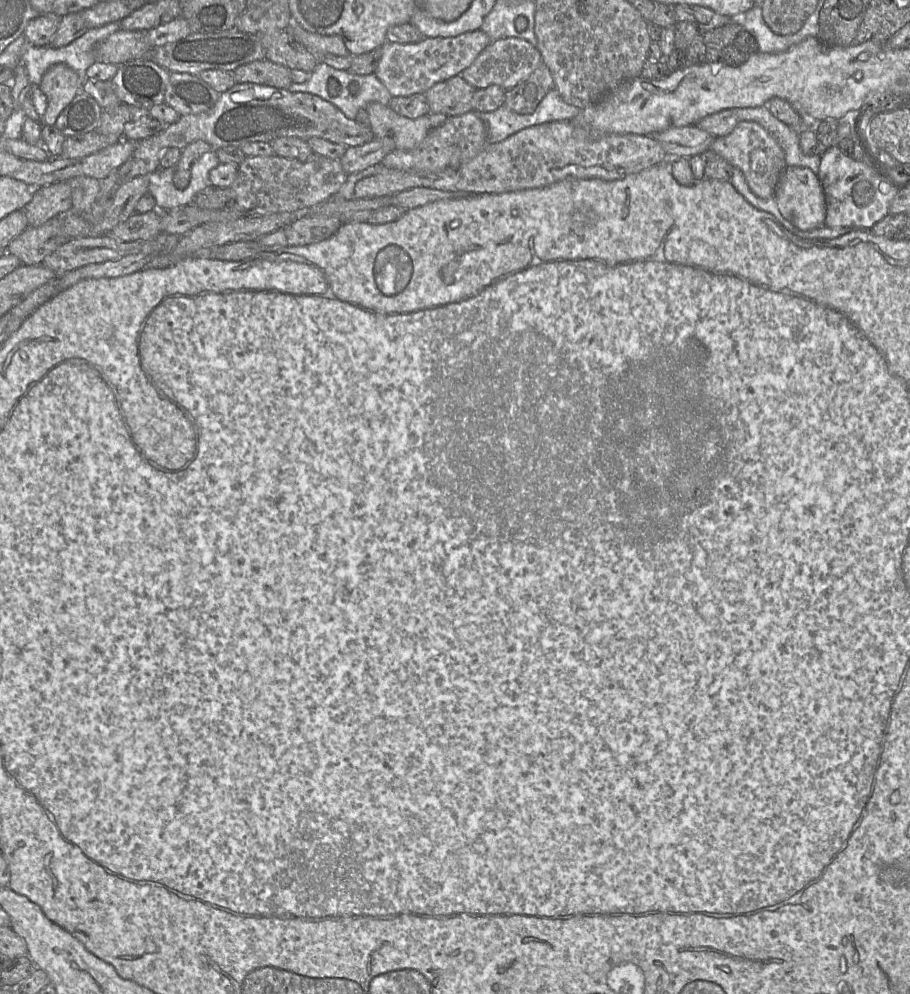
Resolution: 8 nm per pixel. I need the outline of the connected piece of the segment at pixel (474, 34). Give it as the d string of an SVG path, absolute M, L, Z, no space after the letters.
M480 29L455 37L424 38L416 43L385 42L380 47L381 58L374 74L392 97L425 93L436 83L458 76L491 42Z

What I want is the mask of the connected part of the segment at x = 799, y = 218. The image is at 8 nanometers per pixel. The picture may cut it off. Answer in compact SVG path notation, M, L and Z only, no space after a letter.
M787 166L774 197L781 214L801 230L823 227L826 203L822 185L811 169Z

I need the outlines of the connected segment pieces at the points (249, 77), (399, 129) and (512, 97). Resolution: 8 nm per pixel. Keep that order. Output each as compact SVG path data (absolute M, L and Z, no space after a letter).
M266 59L241 65L231 74L235 84L253 83L288 89L293 83L290 69Z
M370 102L364 109L368 113L374 139L390 137L395 142L396 150L415 149L430 131L428 115L409 119L379 102Z
M541 63L526 80L506 91L503 105L515 113L528 115L551 90L555 90L553 77Z

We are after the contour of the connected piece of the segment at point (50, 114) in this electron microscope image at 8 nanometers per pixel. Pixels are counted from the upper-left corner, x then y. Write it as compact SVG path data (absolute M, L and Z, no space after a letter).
M64 63L51 66L44 73L40 90L47 98L47 108L43 125L55 125L60 113L82 91L78 75Z

